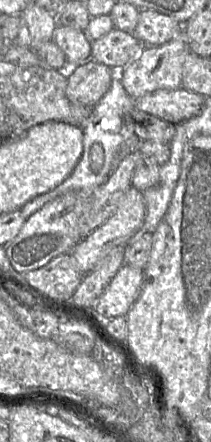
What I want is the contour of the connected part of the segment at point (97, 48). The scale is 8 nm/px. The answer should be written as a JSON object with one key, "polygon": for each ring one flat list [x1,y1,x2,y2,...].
{"polygon":[[114,27,106,35,92,42,91,60,119,71,134,60,143,47,134,34]]}

